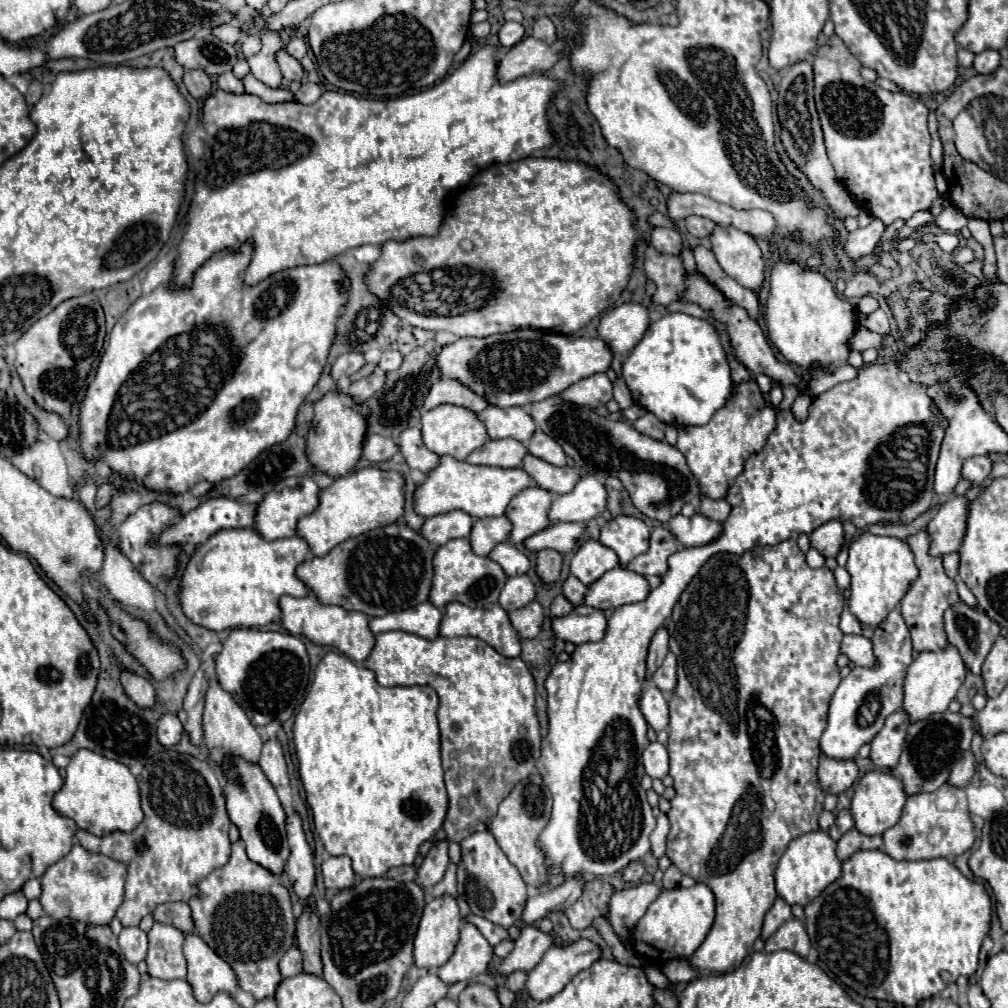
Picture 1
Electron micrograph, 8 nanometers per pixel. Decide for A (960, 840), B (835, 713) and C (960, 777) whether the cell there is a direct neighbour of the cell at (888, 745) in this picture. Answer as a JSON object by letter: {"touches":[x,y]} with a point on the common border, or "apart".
{"A":"apart","B":{"touches":[883,724]},"C":"apart"}

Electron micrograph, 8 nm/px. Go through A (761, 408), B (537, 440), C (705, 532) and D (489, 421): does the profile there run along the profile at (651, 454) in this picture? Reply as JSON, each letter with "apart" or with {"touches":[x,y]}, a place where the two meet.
{"A":{"touches":[689,468]},"B":{"touches":[553,439]},"C":{"touches":[671,517]},"D":{"touches":[531,418]}}

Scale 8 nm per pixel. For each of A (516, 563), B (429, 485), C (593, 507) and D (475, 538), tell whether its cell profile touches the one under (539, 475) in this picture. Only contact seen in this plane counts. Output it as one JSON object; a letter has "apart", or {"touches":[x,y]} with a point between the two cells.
{"A":"apart","B":{"touches":[527,474]},"C":{"touches":[570,489]},"D":"apart"}

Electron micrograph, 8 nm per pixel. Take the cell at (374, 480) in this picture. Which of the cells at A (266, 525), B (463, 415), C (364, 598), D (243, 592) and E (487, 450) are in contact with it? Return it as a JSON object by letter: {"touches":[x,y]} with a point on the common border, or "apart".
{"A":{"touches":[308,513]},"B":"apart","C":{"touches":[354,537]},"D":{"touches":[305,543]},"E":"apart"}

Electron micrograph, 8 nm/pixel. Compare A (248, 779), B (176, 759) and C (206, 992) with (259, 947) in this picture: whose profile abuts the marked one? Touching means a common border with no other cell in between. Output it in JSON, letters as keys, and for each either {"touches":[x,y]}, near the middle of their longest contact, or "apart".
{"A":{"touches":[258,863]},"B":{"touches":[209,874]},"C":{"touches":[221,957]}}

